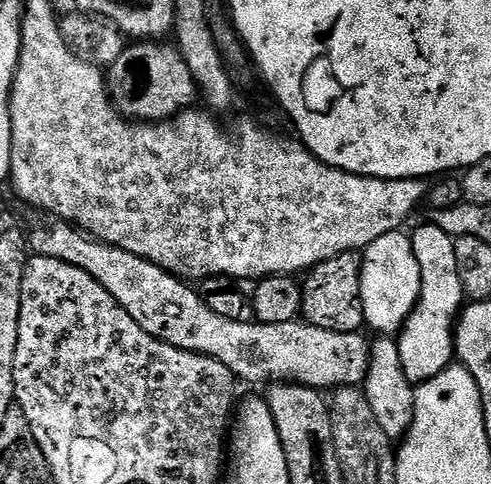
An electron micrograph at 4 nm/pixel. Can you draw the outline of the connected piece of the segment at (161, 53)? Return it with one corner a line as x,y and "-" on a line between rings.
142,40
140,43
130,44
115,59
115,63
108,66
107,84
111,90
111,96
118,109
130,119
138,121
164,121
177,116
179,111
184,111
198,100
199,86
191,73
191,67
187,67
185,56
176,44
162,43
160,40
147,41

